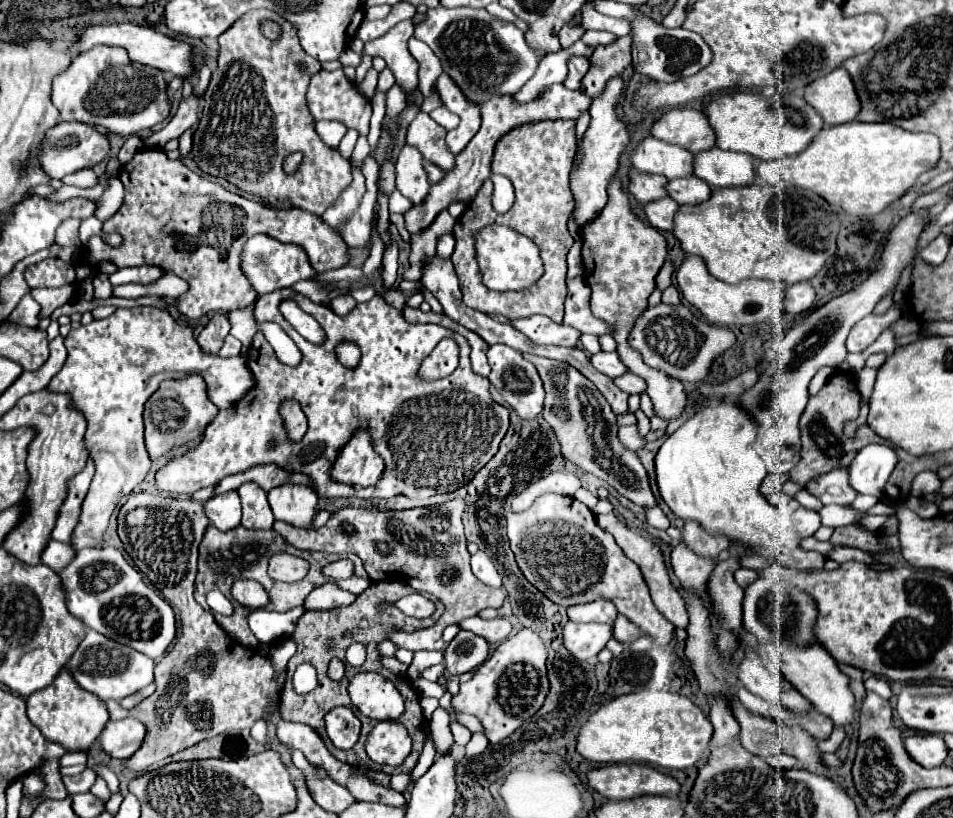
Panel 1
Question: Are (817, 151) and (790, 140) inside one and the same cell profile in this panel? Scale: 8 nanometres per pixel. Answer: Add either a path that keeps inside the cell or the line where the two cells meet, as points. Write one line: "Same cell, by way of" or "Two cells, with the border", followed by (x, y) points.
Two cells, with the border (756, 166), (762, 161), (798, 155), (808, 147), (808, 144), (813, 141), (816, 134), (825, 125)

